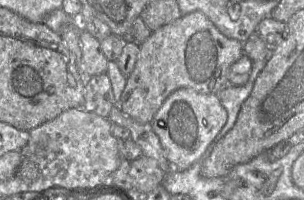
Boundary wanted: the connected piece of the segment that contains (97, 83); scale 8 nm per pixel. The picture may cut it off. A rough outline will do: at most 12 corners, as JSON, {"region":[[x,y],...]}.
{"region":[[107,74],[86,77],[83,109],[108,118],[115,104]]}

